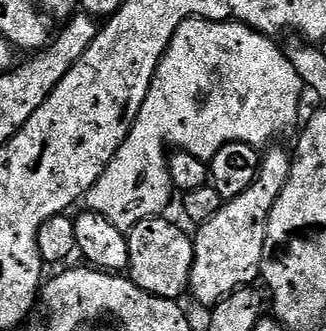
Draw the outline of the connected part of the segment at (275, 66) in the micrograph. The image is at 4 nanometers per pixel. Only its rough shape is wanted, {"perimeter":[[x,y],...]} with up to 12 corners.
{"perimeter":[[173,34],[85,204],[129,230],[171,200],[169,149],[267,146],[305,85],[270,36]]}

